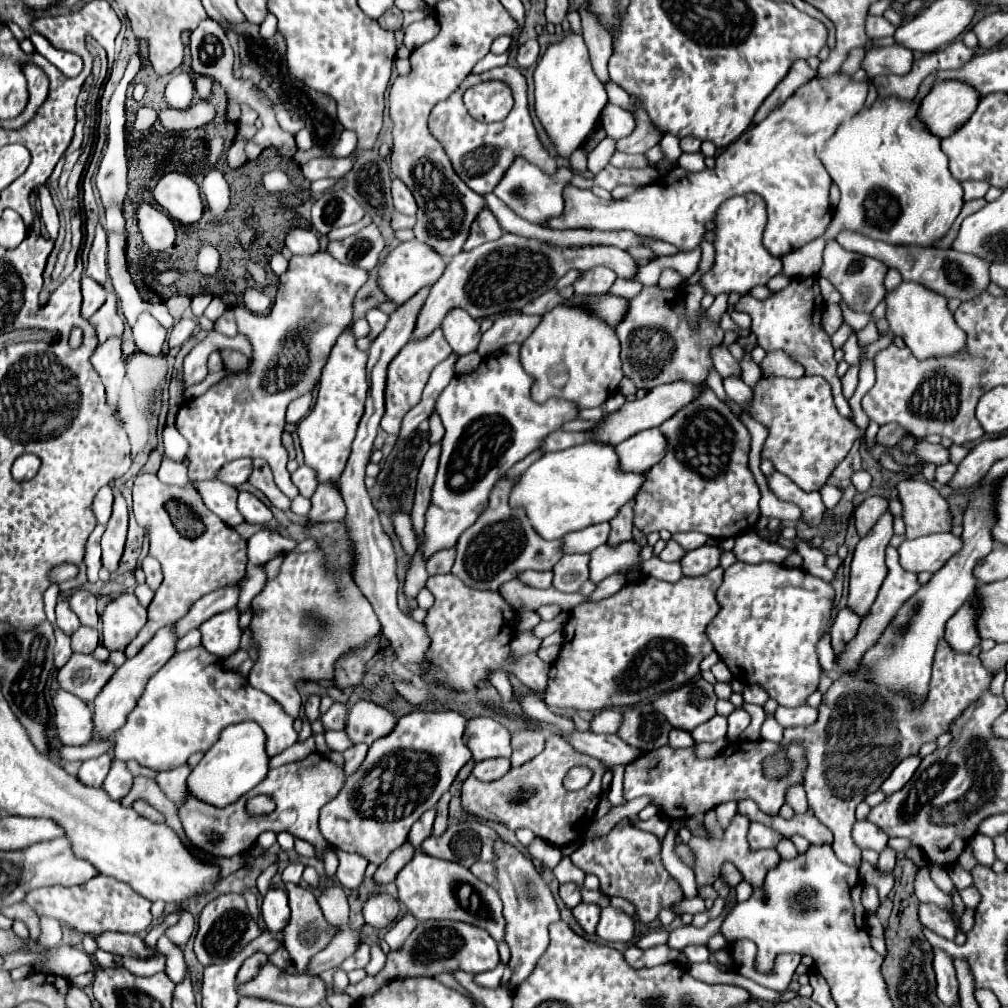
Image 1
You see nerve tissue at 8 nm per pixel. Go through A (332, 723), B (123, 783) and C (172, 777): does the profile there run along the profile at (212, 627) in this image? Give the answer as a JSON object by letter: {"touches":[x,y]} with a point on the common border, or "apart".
{"A":"apart","B":"apart","C":"apart"}

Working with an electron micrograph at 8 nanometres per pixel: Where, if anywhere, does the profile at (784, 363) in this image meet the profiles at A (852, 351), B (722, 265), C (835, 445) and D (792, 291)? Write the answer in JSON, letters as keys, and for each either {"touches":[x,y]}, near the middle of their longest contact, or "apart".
{"A":"apart","B":"apart","C":{"touches":[782,377]},"D":{"touches":[790,358]}}

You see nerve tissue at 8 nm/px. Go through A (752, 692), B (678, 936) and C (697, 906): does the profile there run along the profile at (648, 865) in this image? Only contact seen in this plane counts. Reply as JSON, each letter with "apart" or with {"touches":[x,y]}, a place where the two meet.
{"A":"apart","B":"apart","C":{"touches":[679,903]}}

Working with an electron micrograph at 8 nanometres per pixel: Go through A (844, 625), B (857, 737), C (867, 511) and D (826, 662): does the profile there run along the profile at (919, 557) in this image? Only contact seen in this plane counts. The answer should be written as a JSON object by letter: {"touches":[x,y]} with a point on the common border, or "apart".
{"A":"apart","B":{"touches":[902,566]},"C":"apart","D":"apart"}

